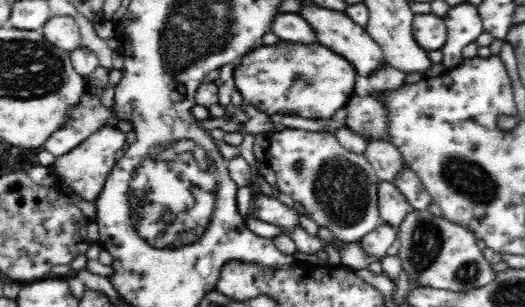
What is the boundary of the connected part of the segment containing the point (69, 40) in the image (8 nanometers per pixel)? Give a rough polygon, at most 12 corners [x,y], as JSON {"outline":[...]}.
{"outline":[[53,16],[42,33],[70,53],[83,47],[78,23]]}

